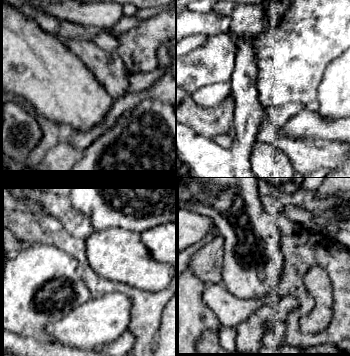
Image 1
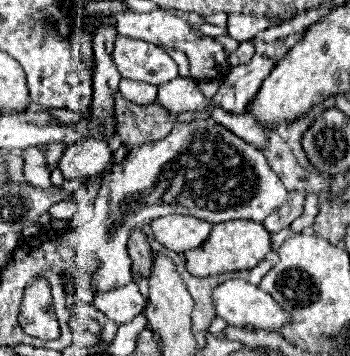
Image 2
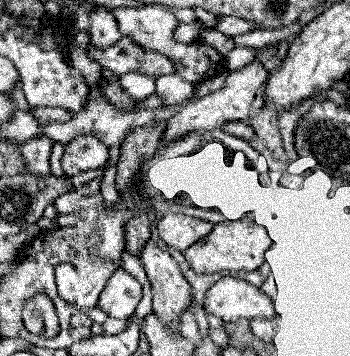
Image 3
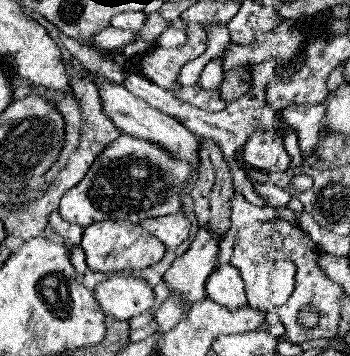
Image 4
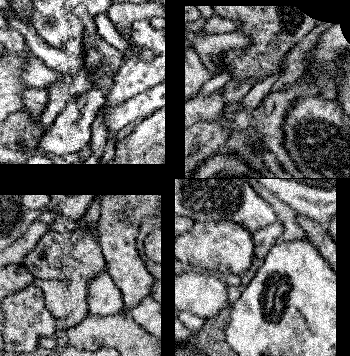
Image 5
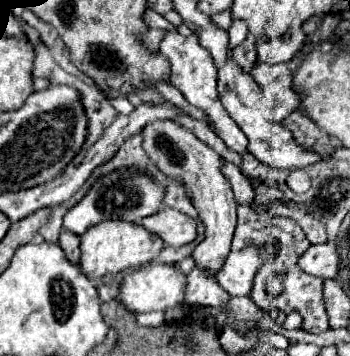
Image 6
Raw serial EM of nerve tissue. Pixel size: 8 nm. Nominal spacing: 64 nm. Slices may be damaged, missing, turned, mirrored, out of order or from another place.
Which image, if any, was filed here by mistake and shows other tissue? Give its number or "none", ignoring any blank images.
none

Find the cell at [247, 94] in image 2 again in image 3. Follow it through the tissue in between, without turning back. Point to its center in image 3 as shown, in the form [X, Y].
[232, 103]

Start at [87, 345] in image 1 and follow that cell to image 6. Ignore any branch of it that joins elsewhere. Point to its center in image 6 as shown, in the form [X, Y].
[156, 288]

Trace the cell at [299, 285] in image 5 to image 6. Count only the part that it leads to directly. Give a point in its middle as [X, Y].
[43, 309]

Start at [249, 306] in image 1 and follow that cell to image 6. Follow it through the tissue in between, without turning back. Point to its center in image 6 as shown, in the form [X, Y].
[237, 276]

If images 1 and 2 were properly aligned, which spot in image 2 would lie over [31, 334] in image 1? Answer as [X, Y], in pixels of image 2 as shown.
[321, 324]

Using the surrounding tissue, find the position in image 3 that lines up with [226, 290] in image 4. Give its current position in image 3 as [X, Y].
[123, 290]

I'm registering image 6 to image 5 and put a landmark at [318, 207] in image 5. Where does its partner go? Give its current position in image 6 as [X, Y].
[16, 207]

